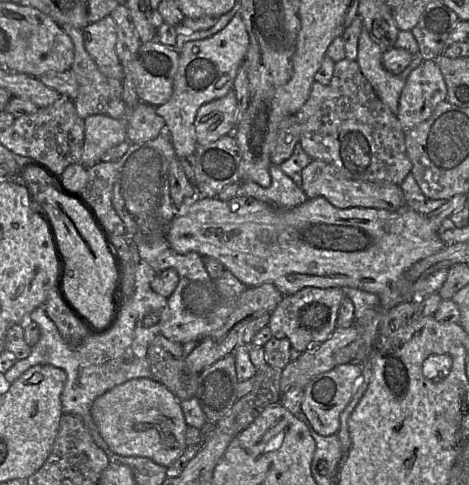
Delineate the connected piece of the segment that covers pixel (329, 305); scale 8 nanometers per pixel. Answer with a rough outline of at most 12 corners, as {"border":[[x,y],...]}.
{"border":[[306,287],[270,314],[272,337],[304,352],[337,327],[342,288]]}

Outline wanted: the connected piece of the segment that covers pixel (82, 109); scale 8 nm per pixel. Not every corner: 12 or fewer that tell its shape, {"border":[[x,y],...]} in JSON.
{"border":[[83,31],[71,37],[73,100],[80,118],[106,114],[122,99],[122,81],[105,76],[84,45]]}

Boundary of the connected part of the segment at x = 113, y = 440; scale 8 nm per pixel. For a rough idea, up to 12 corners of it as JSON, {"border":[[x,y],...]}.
{"border":[[152,378],[95,399],[110,450],[168,468],[188,447],[180,400]]}

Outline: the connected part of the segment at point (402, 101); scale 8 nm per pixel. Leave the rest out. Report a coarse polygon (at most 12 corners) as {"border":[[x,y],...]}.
{"border":[[434,60],[406,78],[397,118],[404,133],[446,100]]}

